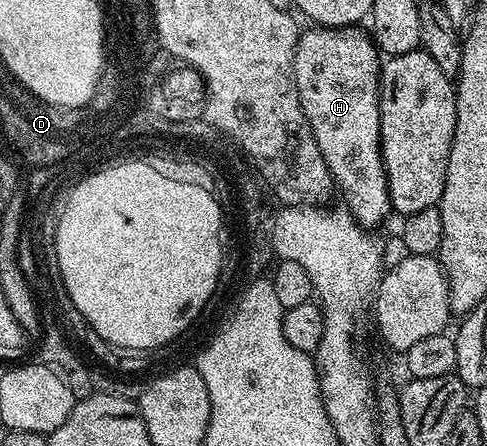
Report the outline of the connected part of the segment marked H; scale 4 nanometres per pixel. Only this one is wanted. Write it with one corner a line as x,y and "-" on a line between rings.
317,25
309,28
311,31
303,30
298,36
298,44
294,47
294,84
298,90
298,100
304,111
304,117
312,129
312,137
316,137
316,145
320,147
320,153
330,170
330,176
334,178
335,188
342,190
342,199
345,210
355,219
360,226
367,229
375,229
386,219
386,214
391,214
390,194
388,193
388,181
386,170
382,164
382,138
380,137
380,105
378,104
378,93
380,90
380,76
382,74
382,63
380,52
374,46
373,38
361,26
352,27
319,27

